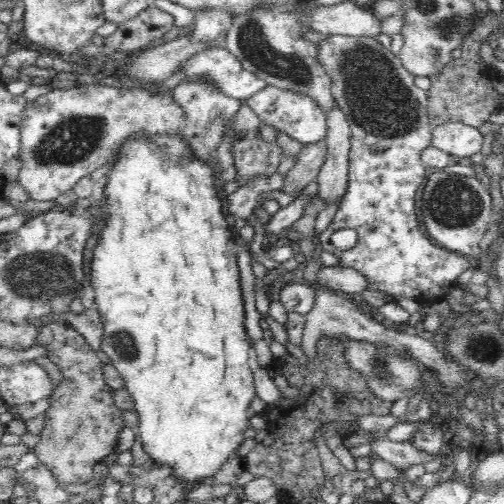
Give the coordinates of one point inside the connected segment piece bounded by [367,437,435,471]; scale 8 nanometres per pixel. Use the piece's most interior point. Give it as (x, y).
(402, 455)

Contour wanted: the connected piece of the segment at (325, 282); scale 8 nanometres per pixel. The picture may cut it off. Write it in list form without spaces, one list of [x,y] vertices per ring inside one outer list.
[[[342,265],[322,266],[316,275],[315,283],[346,294],[347,297],[354,296],[354,293],[361,293],[368,286],[366,276],[354,268]]]

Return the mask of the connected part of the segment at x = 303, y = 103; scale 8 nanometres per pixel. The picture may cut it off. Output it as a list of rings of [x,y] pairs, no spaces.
[[[267,84],[266,88],[262,88],[247,100],[247,105],[258,115],[264,125],[274,126],[276,130],[284,132],[292,140],[298,140],[300,144],[316,144],[320,140],[325,140],[328,134],[326,114],[316,101],[305,94]]]

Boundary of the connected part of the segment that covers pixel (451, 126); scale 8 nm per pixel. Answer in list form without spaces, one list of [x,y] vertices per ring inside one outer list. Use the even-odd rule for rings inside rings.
[[[460,121],[433,127],[431,145],[458,158],[470,158],[480,152],[484,144],[484,134]]]

